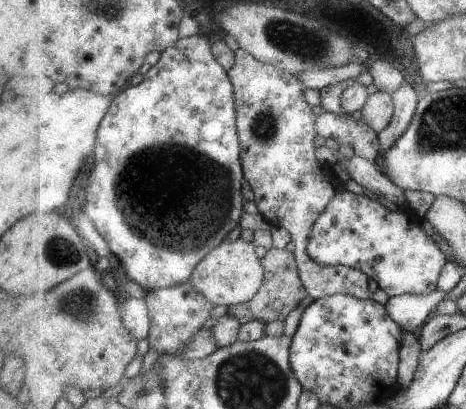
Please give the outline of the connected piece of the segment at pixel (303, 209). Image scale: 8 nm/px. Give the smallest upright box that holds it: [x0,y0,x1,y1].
[228,47,371,300]

